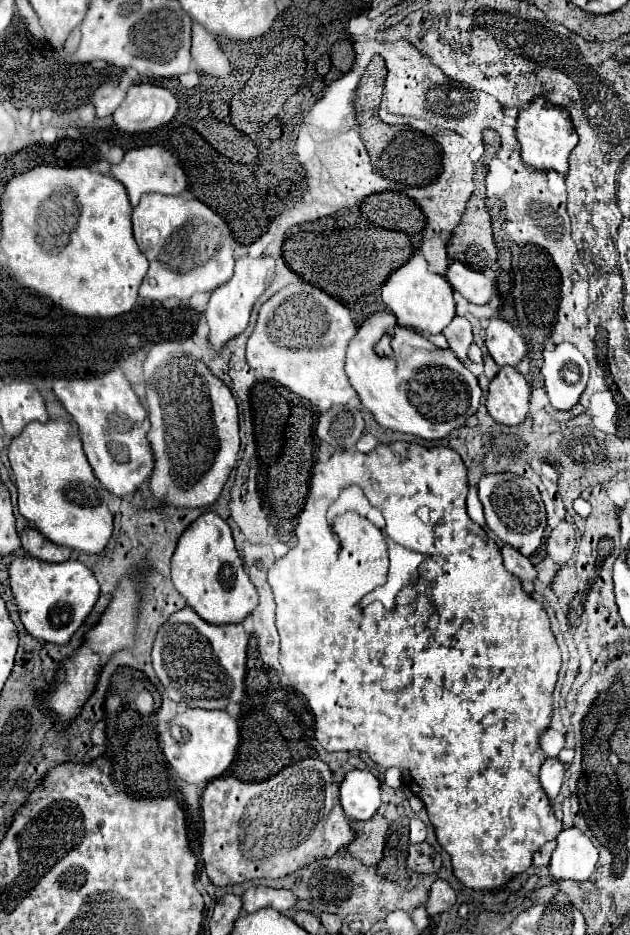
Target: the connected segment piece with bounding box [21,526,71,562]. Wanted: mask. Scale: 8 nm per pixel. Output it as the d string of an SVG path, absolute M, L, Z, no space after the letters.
M29 526L21 532L21 546L29 556L39 558L43 562L65 562L71 558L69 548L55 546L43 534L39 534L33 526Z

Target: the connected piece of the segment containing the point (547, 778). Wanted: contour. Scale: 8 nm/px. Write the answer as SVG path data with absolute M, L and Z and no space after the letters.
M549 758L547 764L541 766L541 786L547 790L549 798L555 798L561 790L565 778L565 764L557 758Z

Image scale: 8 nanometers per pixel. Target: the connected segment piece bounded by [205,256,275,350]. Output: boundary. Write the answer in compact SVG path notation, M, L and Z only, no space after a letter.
M241 256L241 258L237 258L233 278L229 282L225 282L223 286L219 286L217 290L213 290L209 306L205 310L207 324L211 328L209 342L215 350L219 350L223 344L227 344L229 338L241 334L247 328L253 304L265 292L265 288L271 284L273 276L275 276L275 260L273 258L269 258L269 256L261 256L261 258Z

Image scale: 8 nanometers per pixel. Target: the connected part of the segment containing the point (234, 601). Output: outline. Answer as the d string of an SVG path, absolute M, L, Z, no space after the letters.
M213 512L199 516L179 538L171 560L171 578L175 588L187 600L187 606L215 626L239 624L253 614L259 604L257 588L245 574L235 550L231 528Z

